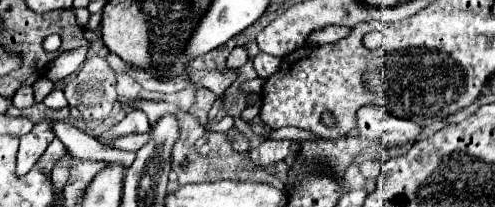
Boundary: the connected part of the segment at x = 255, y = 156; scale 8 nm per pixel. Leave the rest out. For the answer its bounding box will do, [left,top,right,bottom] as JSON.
[249,138,301,166]

